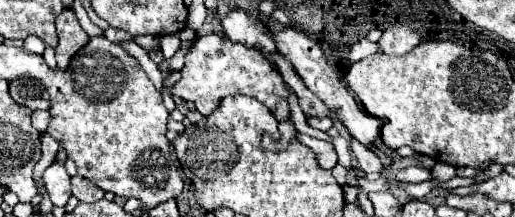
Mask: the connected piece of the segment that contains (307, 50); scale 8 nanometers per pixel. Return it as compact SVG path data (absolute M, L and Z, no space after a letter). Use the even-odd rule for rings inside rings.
M268 18L268 28L270 28L270 32L272 32L274 40L276 40L278 52L284 54L284 56L292 62L294 70L300 74L300 78L304 80L304 84L306 84L332 112L338 114L340 122L348 128L348 132L350 132L356 140L360 140L364 146L370 146L370 144L374 142L374 138L378 136L378 132L380 132L380 122L378 122L378 118L372 118L370 114L366 114L366 110L364 110L362 106L358 106L358 102L354 100L354 96L346 90L346 86L344 86L344 82L342 82L338 70L328 64L328 60L326 60L326 56L322 54L320 46L314 44L310 38L306 38L306 34L302 34L300 30L292 30L292 28L288 28L288 26L280 26L278 22L272 22L270 18Z

